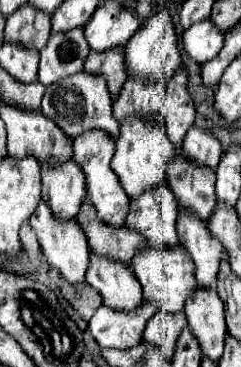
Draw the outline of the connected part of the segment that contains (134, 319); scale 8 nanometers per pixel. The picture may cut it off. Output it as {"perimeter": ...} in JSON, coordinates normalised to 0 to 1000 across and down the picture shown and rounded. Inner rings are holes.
{"perimeter":[[[423,831],[365,875],[365,891],[423,951],[539,951],[581,935],[589,902],[639,853],[647,842],[622,831],[589,831],[564,853],[465,853]]]}

